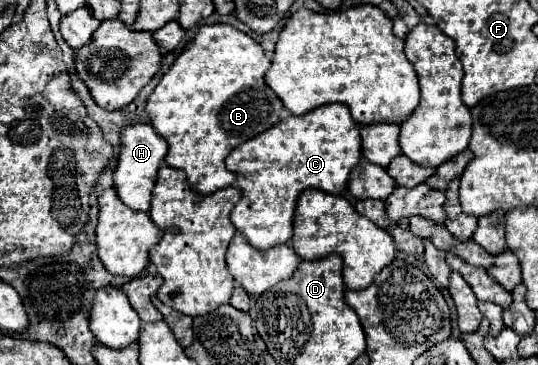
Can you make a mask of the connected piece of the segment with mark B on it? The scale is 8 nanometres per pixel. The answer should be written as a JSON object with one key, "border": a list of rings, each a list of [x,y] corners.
{"border":[[[223,23],[201,25],[195,39],[153,89],[147,113],[169,143],[165,163],[183,169],[193,189],[209,195],[231,187],[237,175],[225,167],[227,155],[237,145],[275,127],[285,115],[281,99],[263,79],[269,67],[271,61],[263,47],[243,31]]]}

